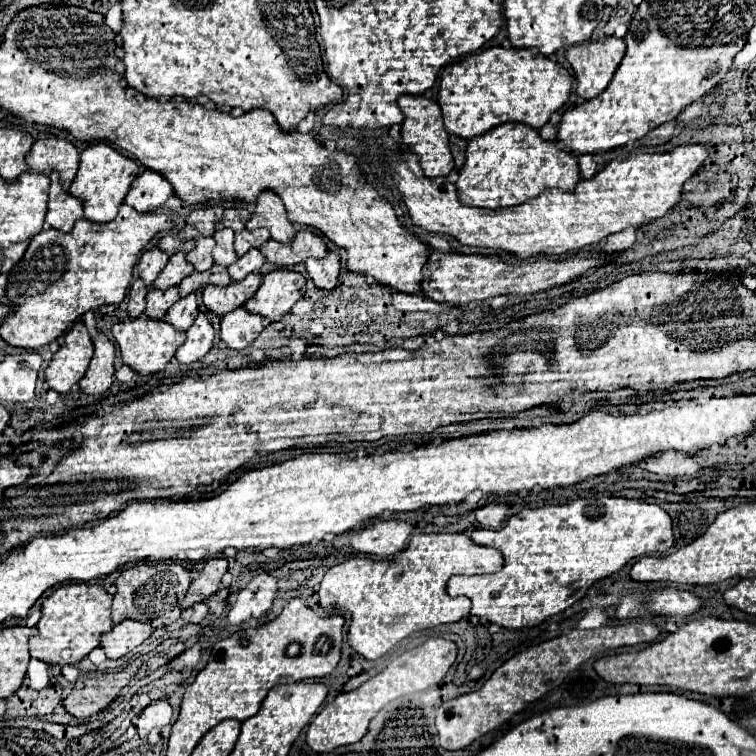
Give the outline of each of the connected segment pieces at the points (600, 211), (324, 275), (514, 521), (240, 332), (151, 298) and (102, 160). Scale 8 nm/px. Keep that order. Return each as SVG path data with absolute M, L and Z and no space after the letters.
M699 144L677 146L667 154L623 154L611 160L591 180L581 180L573 190L549 188L537 198L501 210L483 210L461 204L455 184L447 178L423 176L417 156L409 150L393 152L387 158L387 166L391 168L391 178L395 180L415 226L427 232L453 236L465 246L491 248L517 258L531 258L581 250L583 246L601 242L609 234L629 226L637 228L665 216L665 212L681 200L683 184L697 172L705 158L707 148Z
M329 252L321 260L309 258L305 262L305 268L307 268L307 274L311 276L311 280L315 282L317 288L333 290L337 286L337 278L339 278L339 256L335 252Z
M615 496L579 498L569 504L541 506L533 510L525 508L519 514L511 516L503 528L497 530L477 528L471 534L471 540L475 544L493 546L501 550L505 556L505 564L495 574L453 576L447 582L447 592L449 596L467 596L473 602L471 614L479 616L485 622L493 622L511 630L531 628L541 624L549 616L559 614L571 604L575 604L583 596L585 588L589 588L595 580L611 576L633 558L641 558L655 552L663 554L675 542L671 516L661 506L639 502L639 500L615 498Z
M237 308L221 318L221 340L227 344L227 348L241 350L251 346L263 328L265 324L261 316L255 316L245 308Z
M151 288L147 292L147 308L145 308L145 316L153 318L153 320L161 320L165 316L165 312L179 300L179 292L177 288L169 288L169 290L155 290Z
M97 142L81 152L79 172L69 192L83 202L85 218L89 218L91 222L111 222L117 216L119 206L123 204L131 182L137 176L139 176L139 166L131 158L125 158L105 142Z

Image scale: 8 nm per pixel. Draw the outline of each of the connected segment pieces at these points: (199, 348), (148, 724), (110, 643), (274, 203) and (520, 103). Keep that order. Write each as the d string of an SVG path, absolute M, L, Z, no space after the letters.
M199 312L195 324L187 330L187 340L177 348L175 358L181 364L191 364L195 360L201 360L213 346L213 326L209 324L207 316L203 312Z
M157 700L149 704L137 720L137 732L141 738L145 738L153 728L163 728L171 722L171 706L167 700Z
M125 620L121 624L115 624L111 632L101 636L101 648L105 650L107 658L117 660L143 644L151 636L153 628L151 624L137 622L137 620Z
M269 190L259 196L259 200L255 202L255 212L247 222L247 230L257 228L267 228L271 232L271 238L281 244L291 242L295 236L295 228L287 218L287 210L281 198Z
M497 46L465 56L461 62L443 68L439 106L447 132L461 138L485 134L485 130L503 122L523 122L539 130L549 122L549 116L569 100L571 84L571 74L561 64L541 56L537 49Z

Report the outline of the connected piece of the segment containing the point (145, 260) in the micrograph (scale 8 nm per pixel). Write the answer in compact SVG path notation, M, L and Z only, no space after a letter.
M153 248L153 250L145 250L139 264L137 264L137 276L145 282L147 288L153 286L153 280L159 276L159 272L165 268L165 264L169 262L169 254L159 250L159 248Z

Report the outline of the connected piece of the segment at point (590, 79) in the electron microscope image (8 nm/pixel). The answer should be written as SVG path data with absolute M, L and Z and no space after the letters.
M615 36L569 46L565 58L575 72L577 94L585 100L599 96L611 82L619 62L623 60L623 54L625 42Z

